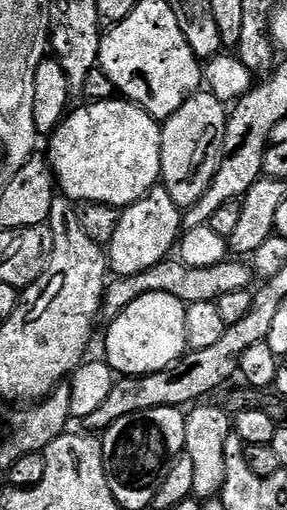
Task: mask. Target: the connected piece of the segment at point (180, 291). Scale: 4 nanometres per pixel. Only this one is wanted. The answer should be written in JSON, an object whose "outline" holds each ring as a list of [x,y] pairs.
{"outline":[[[167,259],[156,263],[156,267],[148,267],[148,271],[140,271],[140,275],[128,275],[127,277],[114,277],[107,284],[106,294],[102,297],[101,316],[107,322],[116,321],[120,314],[125,313],[129,305],[134,305],[136,299],[151,295],[163,297],[175,297],[186,305],[192,303],[217,302],[224,295],[232,291],[250,289],[252,283],[252,269],[245,260],[227,259],[216,263],[212,267],[188,267],[180,259]]]}

